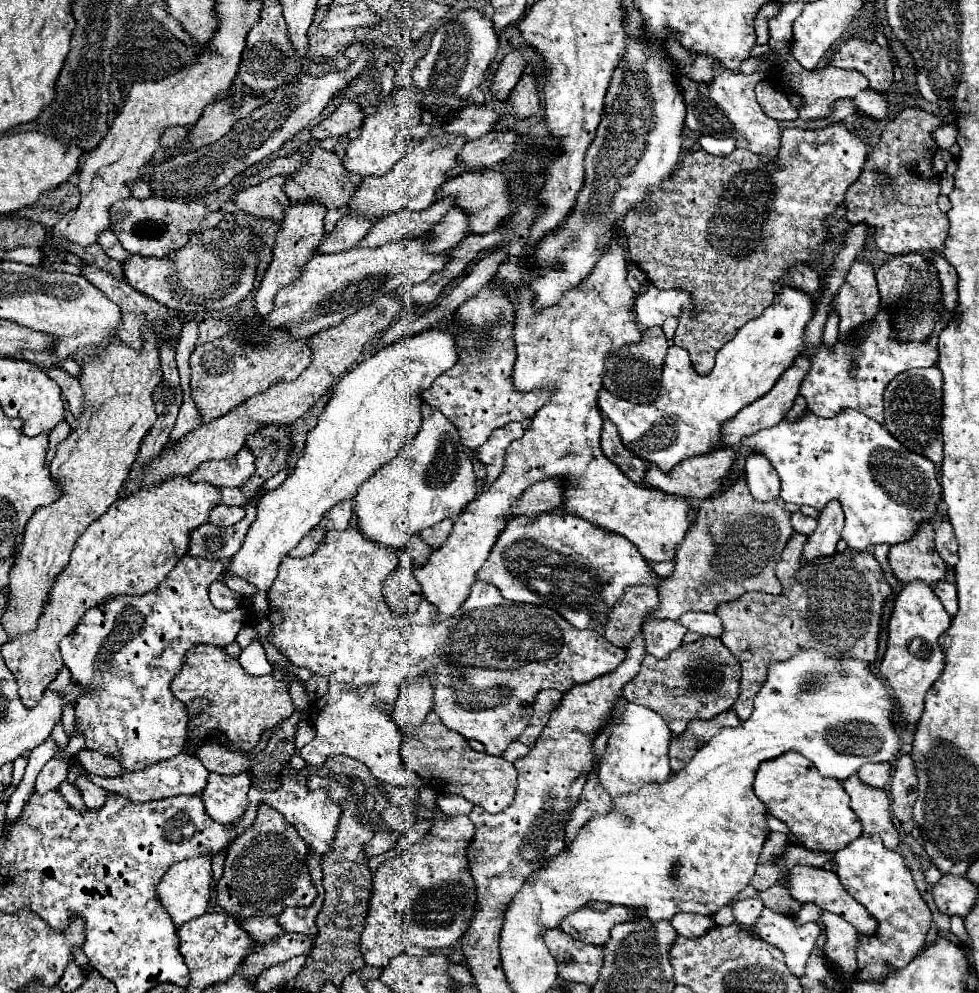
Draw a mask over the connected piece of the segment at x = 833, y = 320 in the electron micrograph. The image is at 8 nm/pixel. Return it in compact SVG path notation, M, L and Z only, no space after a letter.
M832 311L830 319L826 323L826 329L824 329L824 345L828 345L832 349L836 345L836 341L838 341L838 315Z

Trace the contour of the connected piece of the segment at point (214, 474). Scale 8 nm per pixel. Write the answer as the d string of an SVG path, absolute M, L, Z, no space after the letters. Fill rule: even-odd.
M240 449L228 459L210 459L200 463L192 473L192 481L208 481L218 487L242 487L242 483L254 473L254 455L248 449Z

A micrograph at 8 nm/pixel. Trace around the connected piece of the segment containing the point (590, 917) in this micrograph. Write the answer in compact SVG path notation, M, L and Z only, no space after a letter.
M612 905L606 911L596 911L596 909L584 907L584 909L578 909L578 911L570 913L568 917L564 917L560 923L560 929L584 943L604 945L604 941L608 941L608 937L610 937L610 929L614 925L636 919L638 915L640 913L630 913L622 905Z

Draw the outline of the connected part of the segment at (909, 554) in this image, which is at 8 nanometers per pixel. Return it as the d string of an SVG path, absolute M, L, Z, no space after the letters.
M922 521L920 529L904 543L896 543L888 553L890 567L894 575L902 581L922 579L932 585L944 579L946 563L934 549L934 525L932 521Z

